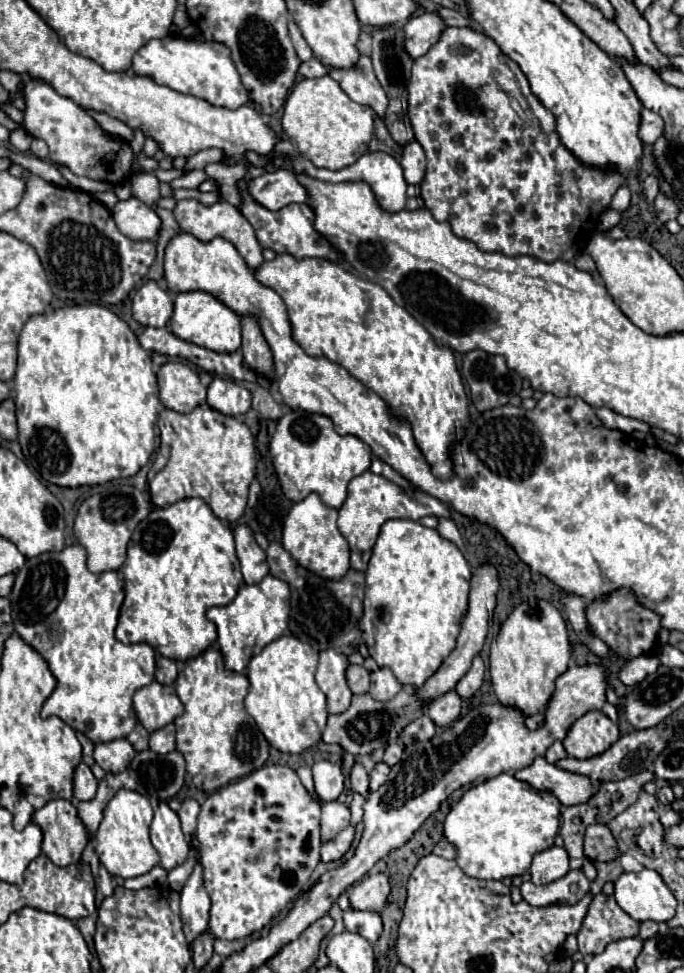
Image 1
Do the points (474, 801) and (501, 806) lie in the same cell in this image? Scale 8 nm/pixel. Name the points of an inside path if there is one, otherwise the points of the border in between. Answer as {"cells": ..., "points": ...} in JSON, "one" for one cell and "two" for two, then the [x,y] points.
{"cells":"one","points":[[487,797]]}

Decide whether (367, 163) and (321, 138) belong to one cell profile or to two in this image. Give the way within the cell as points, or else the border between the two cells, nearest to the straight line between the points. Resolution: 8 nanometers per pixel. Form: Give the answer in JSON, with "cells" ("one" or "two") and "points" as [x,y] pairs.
{"cells":"two","points":[[283,133],[295,142],[297,151],[318,168],[327,168],[333,171],[341,170],[346,166],[354,164],[362,154],[369,151]]}

